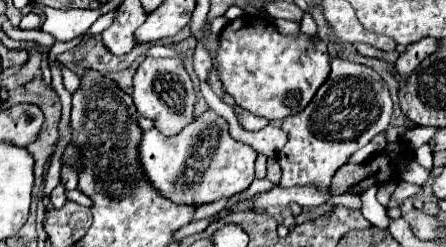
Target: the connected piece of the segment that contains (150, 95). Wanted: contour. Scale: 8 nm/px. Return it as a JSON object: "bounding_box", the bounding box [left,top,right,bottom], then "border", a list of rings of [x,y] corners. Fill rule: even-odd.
{"bounding_box":[133,58,195,134],"border":[[[145,58],[133,78],[133,100],[137,112],[145,118],[153,118],[163,134],[179,132],[193,118],[195,90],[191,76],[177,58]]]}

